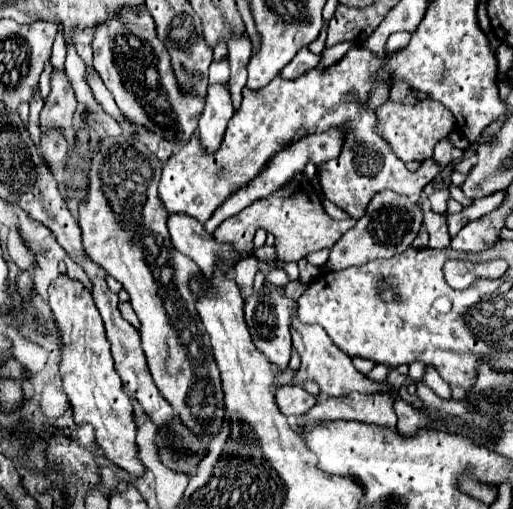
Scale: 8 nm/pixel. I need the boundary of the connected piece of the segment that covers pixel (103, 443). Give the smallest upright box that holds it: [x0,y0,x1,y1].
[48,276,146,478]

